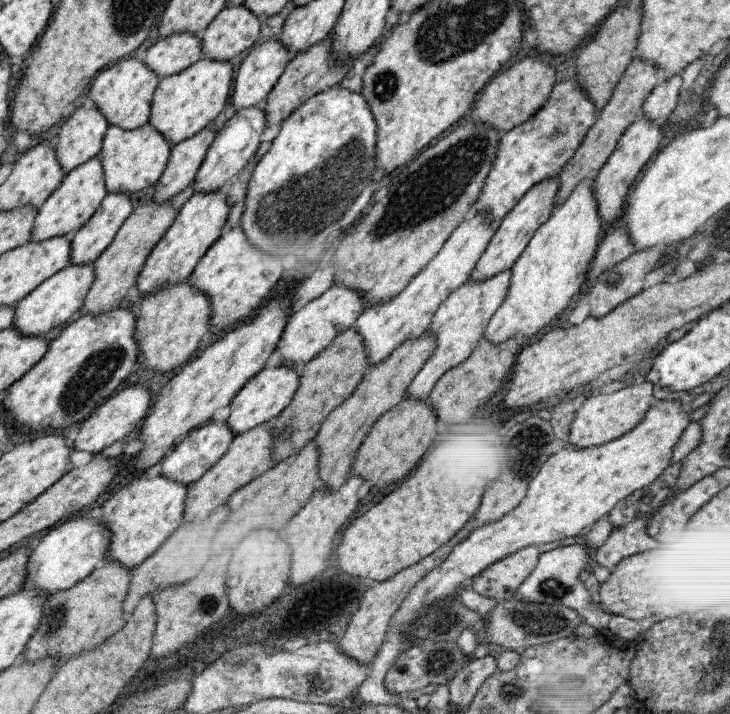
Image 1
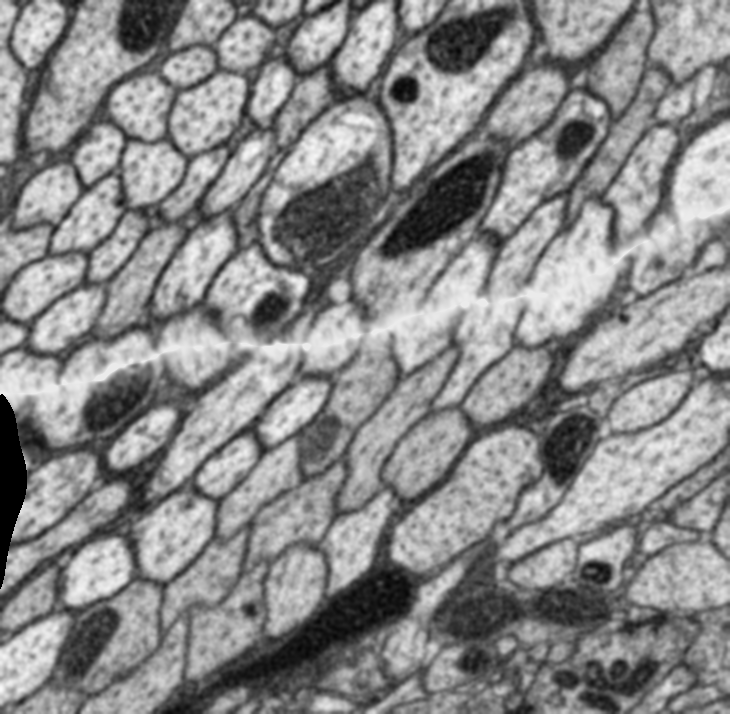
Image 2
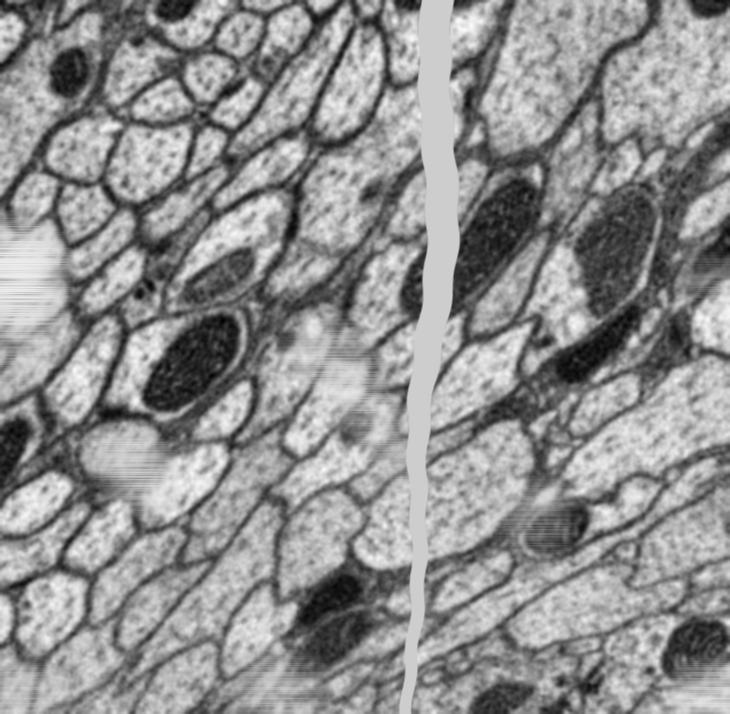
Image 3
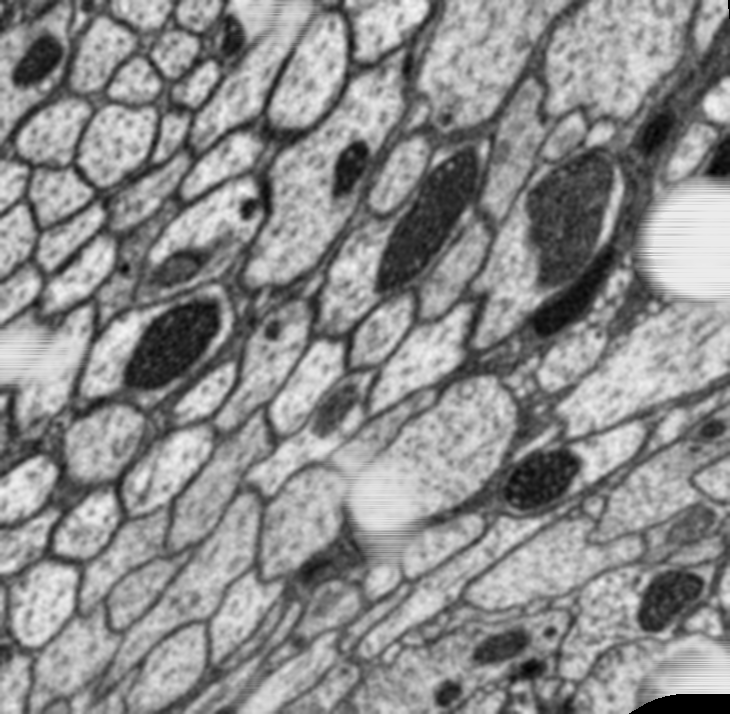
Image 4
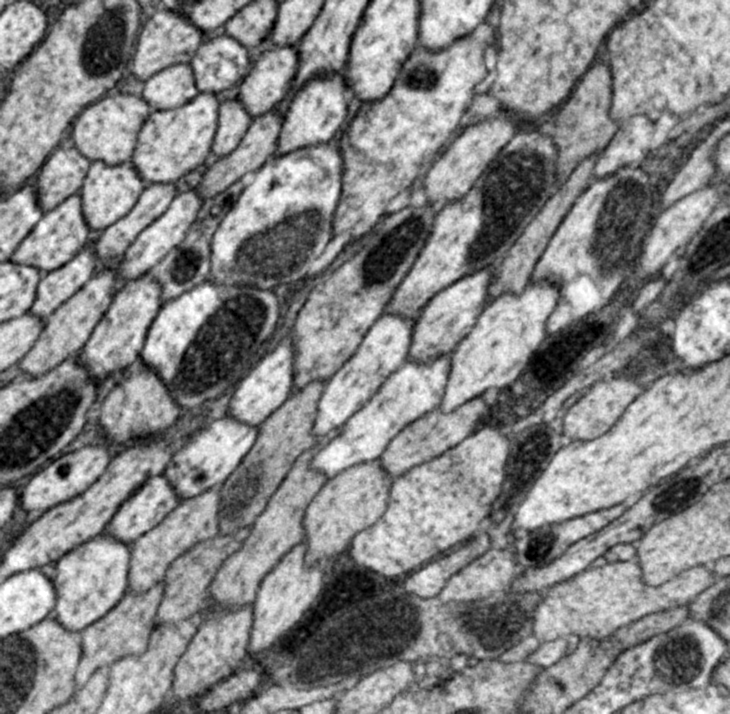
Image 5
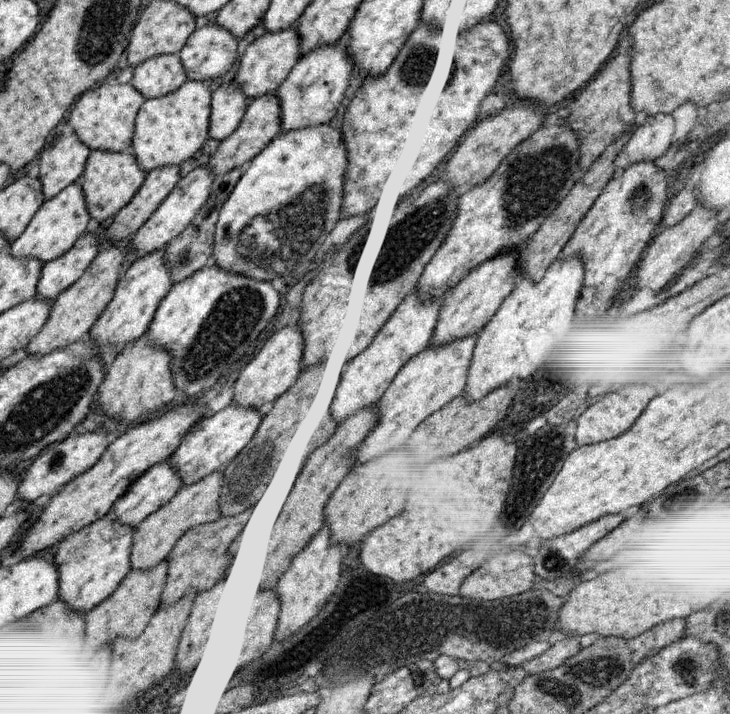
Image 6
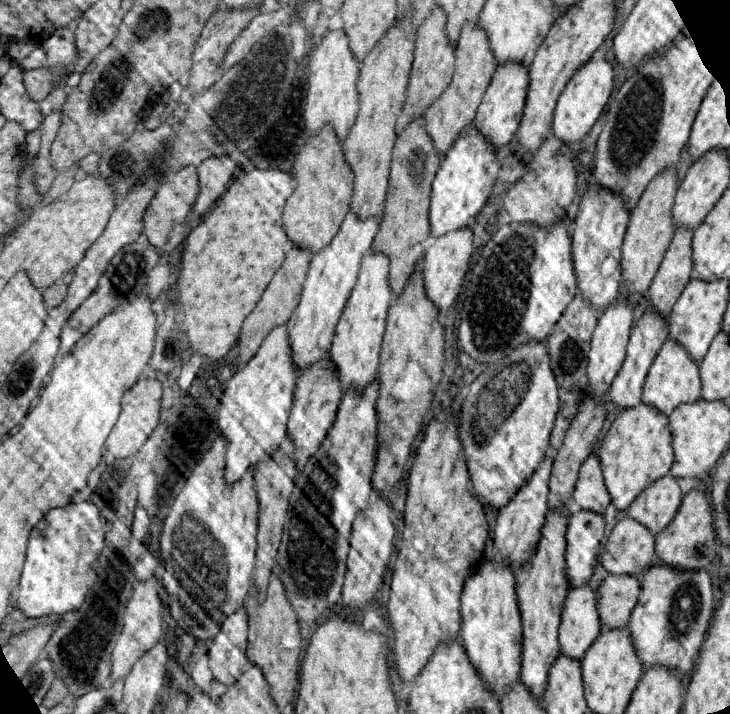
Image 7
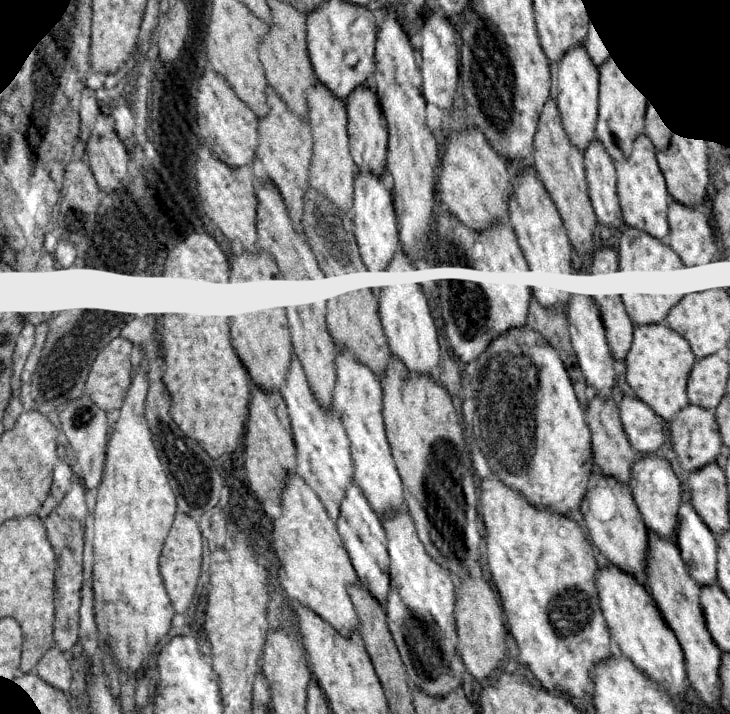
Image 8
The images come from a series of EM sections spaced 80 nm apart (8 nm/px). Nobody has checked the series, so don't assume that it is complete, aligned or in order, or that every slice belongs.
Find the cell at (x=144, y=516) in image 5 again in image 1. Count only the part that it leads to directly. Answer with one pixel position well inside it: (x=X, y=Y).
(x=189, y=460)

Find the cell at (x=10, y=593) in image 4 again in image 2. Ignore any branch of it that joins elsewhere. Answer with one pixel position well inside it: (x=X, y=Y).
(x=169, y=535)

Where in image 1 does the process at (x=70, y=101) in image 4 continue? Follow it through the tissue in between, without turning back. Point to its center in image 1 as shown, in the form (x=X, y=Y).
(x=123, y=95)

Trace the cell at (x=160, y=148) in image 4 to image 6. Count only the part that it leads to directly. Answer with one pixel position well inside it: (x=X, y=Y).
(x=227, y=105)

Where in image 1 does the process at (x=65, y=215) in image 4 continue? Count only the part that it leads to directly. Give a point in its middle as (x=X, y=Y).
(x=130, y=161)

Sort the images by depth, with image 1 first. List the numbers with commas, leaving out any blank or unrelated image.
1, 2, 8, 6, 5, 7, 3, 4

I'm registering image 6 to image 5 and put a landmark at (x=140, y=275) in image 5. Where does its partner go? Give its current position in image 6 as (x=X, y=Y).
(x=134, y=273)

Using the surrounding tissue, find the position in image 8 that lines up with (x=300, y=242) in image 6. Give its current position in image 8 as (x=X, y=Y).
(x=488, y=403)

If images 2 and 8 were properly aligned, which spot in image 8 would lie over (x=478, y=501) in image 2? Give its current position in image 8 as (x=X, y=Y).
(x=198, y=366)

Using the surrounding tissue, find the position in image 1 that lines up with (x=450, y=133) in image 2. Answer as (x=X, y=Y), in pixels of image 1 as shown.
(x=430, y=136)

